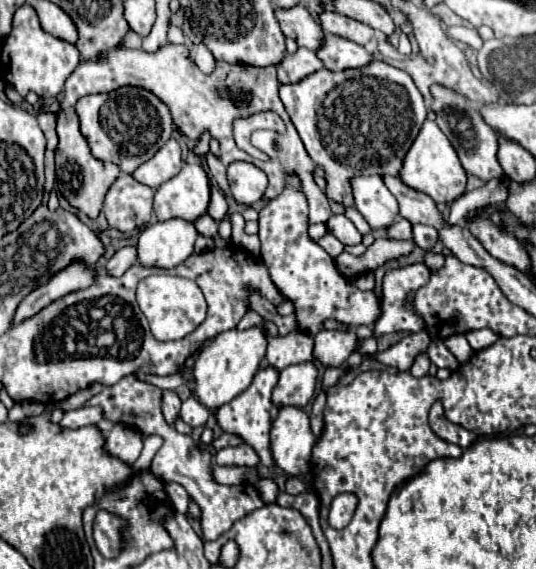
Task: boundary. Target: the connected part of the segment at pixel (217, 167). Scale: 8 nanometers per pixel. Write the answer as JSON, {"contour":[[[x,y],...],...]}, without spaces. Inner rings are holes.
{"contour":[[[208,151],[206,153],[206,165],[208,165],[208,169],[210,169],[210,175],[218,181],[218,185],[228,193],[228,181],[226,181],[226,167],[224,167],[224,163],[220,161],[220,157],[216,157],[212,151]]]}

